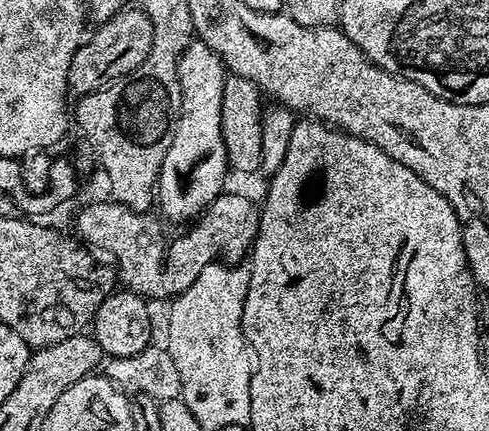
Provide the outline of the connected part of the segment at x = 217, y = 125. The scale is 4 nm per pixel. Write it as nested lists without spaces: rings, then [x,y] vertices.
[[[192,41],[187,44],[183,56],[179,59],[179,84],[181,85],[181,109],[179,119],[175,122],[173,145],[169,145],[169,153],[165,153],[165,161],[161,165],[157,188],[157,211],[159,207],[158,214],[168,224],[171,222],[187,225],[197,220],[218,195],[224,194],[225,184],[229,179],[225,141],[221,137],[221,97],[225,89],[224,63],[209,45]]]

